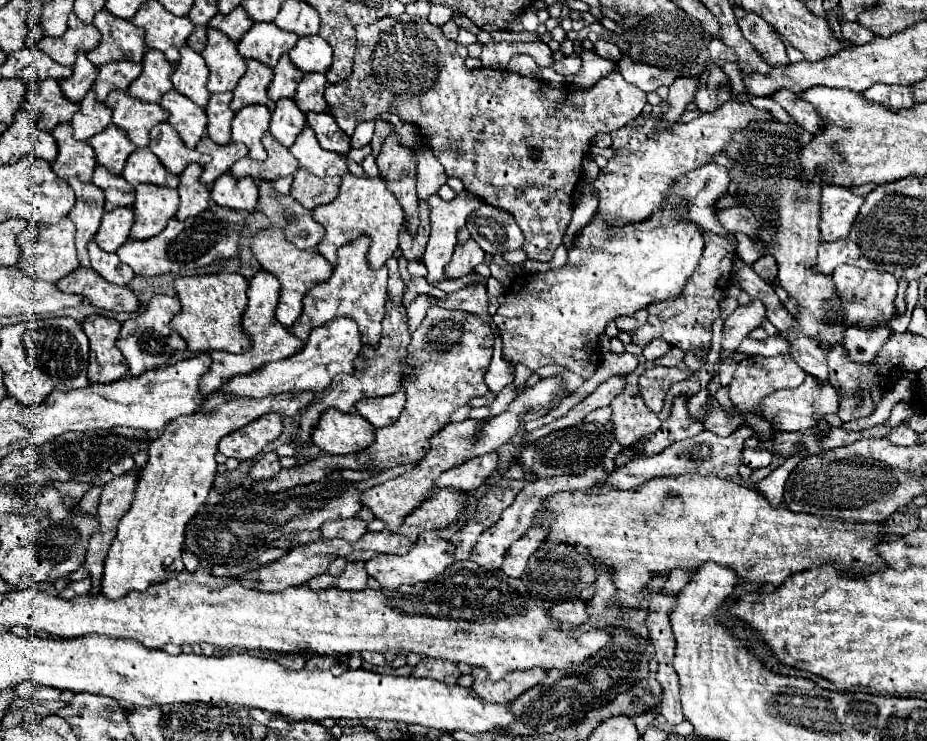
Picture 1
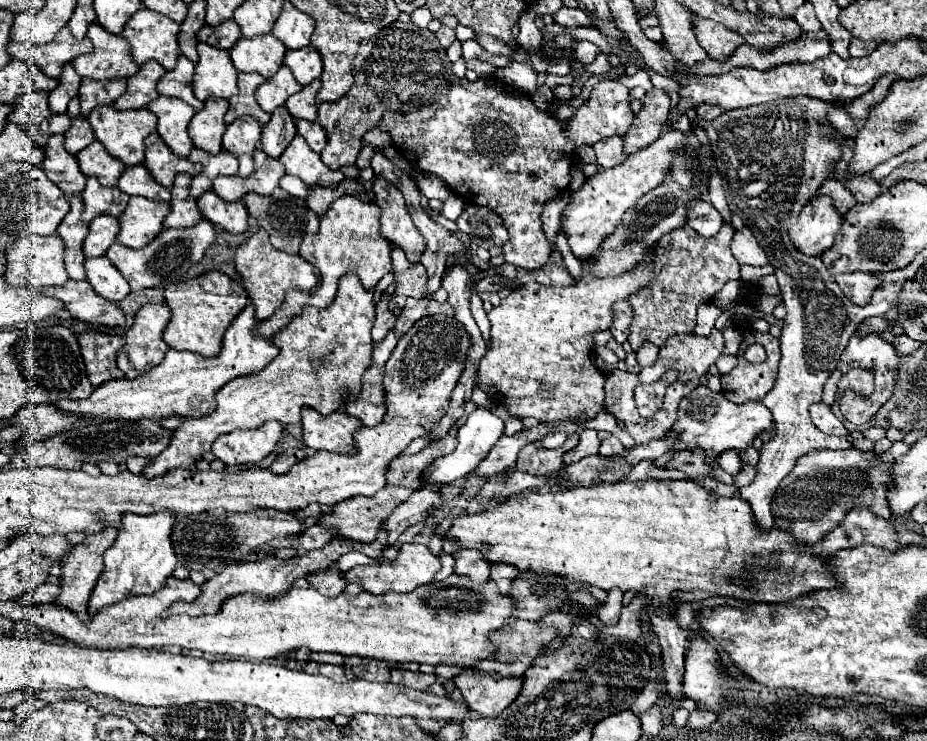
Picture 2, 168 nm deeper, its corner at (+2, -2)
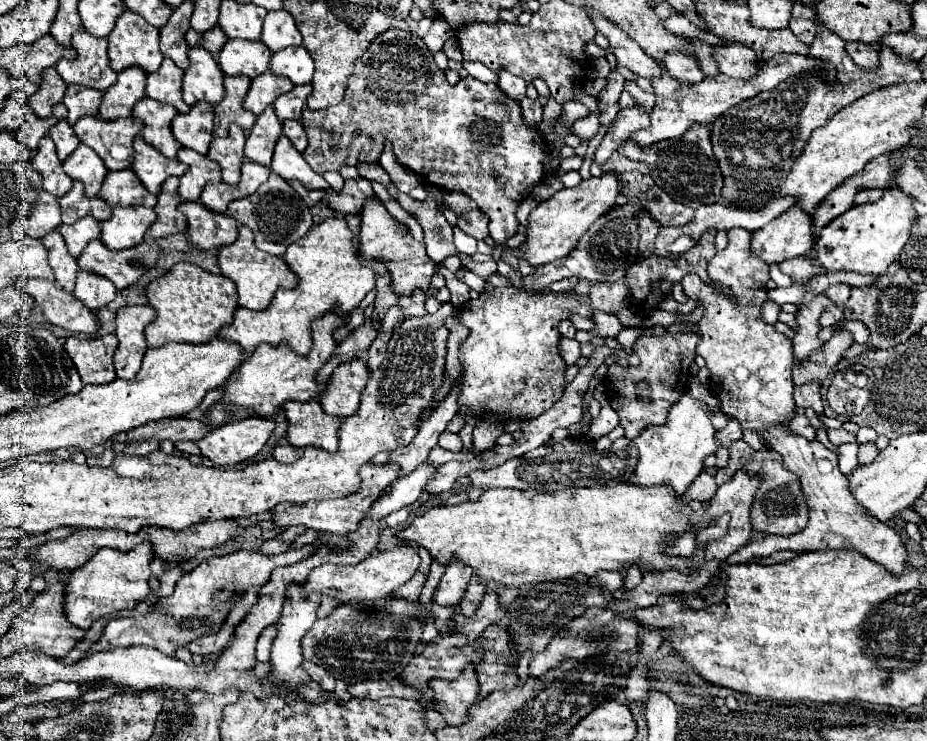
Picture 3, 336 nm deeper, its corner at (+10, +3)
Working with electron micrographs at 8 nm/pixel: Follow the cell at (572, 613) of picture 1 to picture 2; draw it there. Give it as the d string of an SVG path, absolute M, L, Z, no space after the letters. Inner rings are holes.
M516 622L514 626L502 626L502 630L492 632L490 642L496 648L496 654L490 654L488 658L480 660L476 666L472 666L478 672L486 672L486 674L502 674L502 676L516 676L526 672L526 668L534 662L534 658L538 656L540 648L556 638L556 628L542 628L536 622Z

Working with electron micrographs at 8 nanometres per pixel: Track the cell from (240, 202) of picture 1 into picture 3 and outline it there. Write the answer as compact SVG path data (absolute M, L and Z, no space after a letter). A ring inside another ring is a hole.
M182 201L178 209L188 219L188 237L192 245L198 245L200 249L228 245L234 243L234 239L238 237L238 221L228 213L210 211L200 201Z

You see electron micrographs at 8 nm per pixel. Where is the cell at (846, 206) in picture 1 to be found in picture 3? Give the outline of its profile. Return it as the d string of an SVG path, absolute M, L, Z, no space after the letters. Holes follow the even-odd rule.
M798 205L790 207L786 213L752 233L752 251L766 263L780 263L782 259L792 259L798 255L808 255L814 249L814 221Z

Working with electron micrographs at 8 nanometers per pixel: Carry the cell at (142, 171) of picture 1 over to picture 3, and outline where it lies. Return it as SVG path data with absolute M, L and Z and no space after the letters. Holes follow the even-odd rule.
M130 169L110 171L100 189L100 197L106 199L112 207L116 207L116 205L154 207L158 201L156 195L150 195L146 191L146 187L142 187L142 183L138 183L138 177Z

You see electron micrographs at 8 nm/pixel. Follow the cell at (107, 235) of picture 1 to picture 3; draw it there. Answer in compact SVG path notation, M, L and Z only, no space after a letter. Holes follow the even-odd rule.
M88 215L72 225L58 225L58 231L62 233L72 257L80 257L84 247L100 237L100 223Z

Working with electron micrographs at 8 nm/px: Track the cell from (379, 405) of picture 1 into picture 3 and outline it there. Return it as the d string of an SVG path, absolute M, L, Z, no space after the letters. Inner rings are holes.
M354 359L340 363L328 379L326 395L320 397L324 411L336 417L350 417L358 413L360 395L368 383L368 377L370 371L366 369L366 361Z

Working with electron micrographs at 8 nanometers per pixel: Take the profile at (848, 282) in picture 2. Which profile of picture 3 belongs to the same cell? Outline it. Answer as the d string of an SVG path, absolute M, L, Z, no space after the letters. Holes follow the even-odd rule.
M838 283L838 285L830 285L830 287L828 287L828 291L826 291L826 295L828 295L834 303L844 305L844 303L848 301L848 297L850 297L850 291L852 291L852 287L850 287L850 285Z

